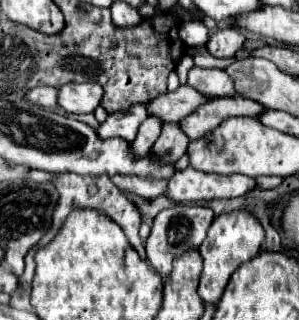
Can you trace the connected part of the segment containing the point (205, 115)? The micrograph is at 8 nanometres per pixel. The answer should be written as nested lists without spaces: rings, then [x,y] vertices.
[[[229,96],[229,98],[213,98],[205,106],[199,106],[189,118],[181,120],[181,128],[189,138],[201,138],[209,130],[221,126],[223,120],[233,116],[259,116],[265,110],[263,104],[253,102],[243,96]]]

